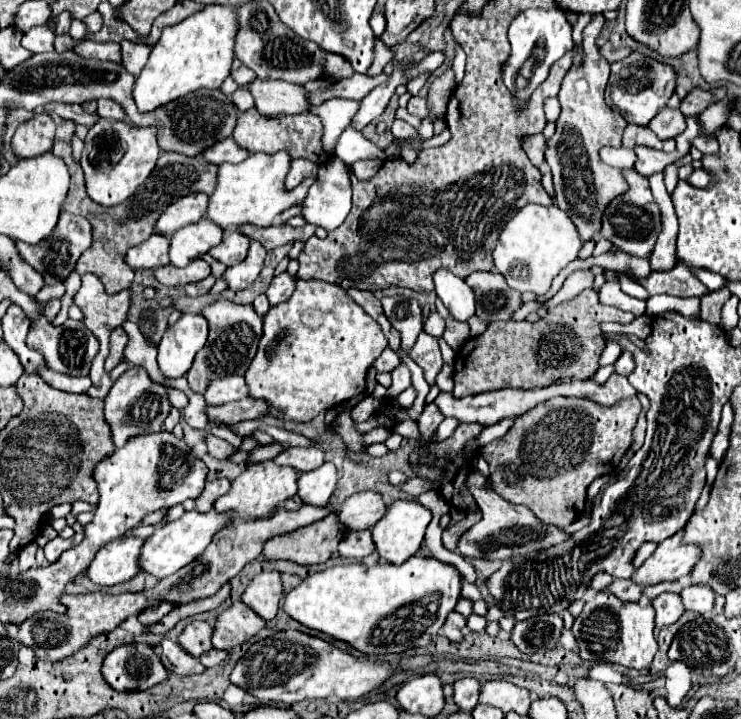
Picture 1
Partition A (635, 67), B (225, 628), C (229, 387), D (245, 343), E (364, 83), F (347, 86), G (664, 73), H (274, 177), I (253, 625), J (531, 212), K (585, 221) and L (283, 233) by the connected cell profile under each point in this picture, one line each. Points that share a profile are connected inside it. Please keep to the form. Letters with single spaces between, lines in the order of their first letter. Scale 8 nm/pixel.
A G
B I
C
D
E F
H
J
K
L

